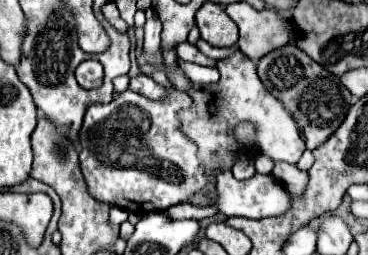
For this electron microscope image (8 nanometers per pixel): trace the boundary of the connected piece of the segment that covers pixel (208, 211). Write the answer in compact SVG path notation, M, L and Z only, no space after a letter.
M174 205L172 209L166 211L172 219L204 219L204 217L214 217L218 209L212 207L192 207L192 205Z

